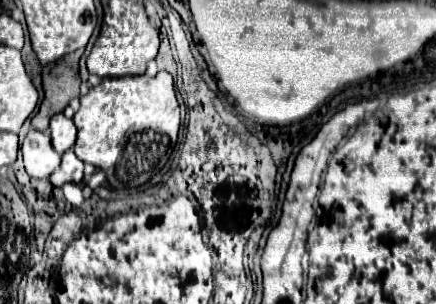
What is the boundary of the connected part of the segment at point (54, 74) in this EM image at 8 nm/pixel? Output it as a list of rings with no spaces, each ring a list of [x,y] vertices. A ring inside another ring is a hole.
[[[65,55],[57,63],[45,65],[43,75],[43,91],[45,99],[41,101],[41,107],[37,115],[31,119],[31,125],[39,131],[49,129],[49,119],[55,113],[61,113],[73,97],[79,97],[79,57],[77,55]]]

